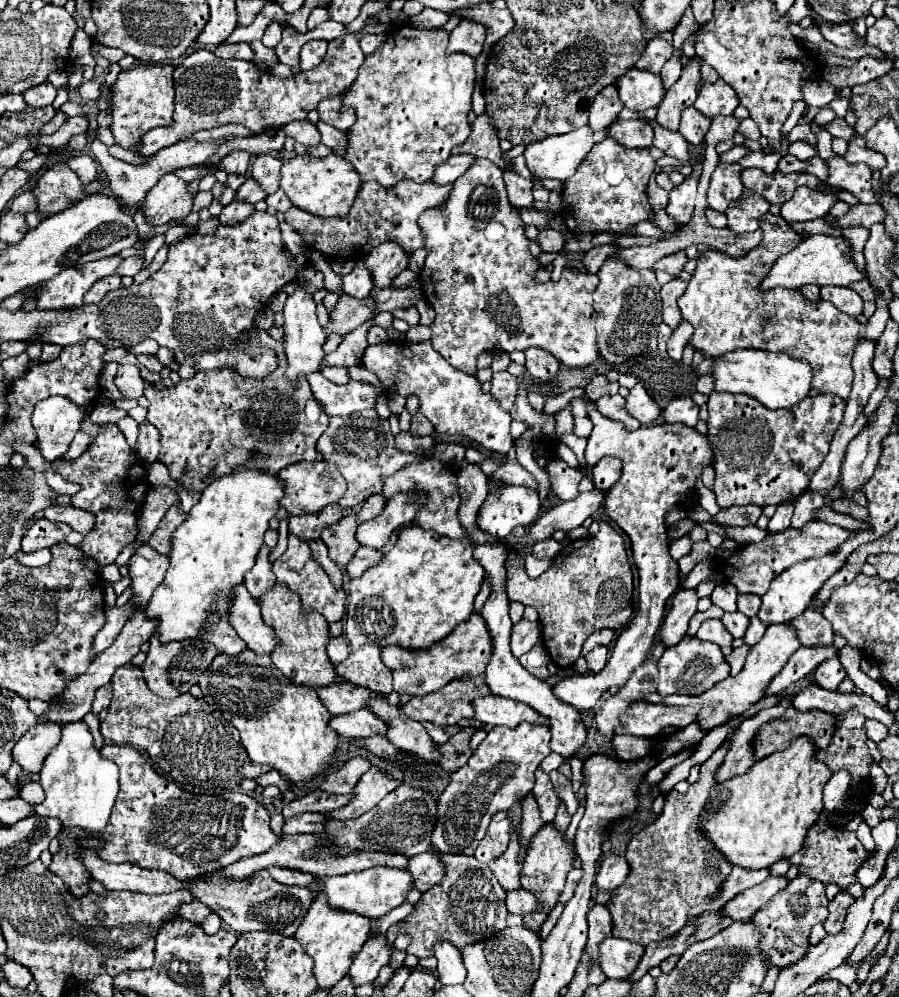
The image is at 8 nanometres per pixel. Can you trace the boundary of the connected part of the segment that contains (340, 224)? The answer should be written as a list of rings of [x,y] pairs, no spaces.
[[[369,180],[357,192],[357,198],[345,218],[317,218],[305,210],[291,206],[285,212],[285,220],[293,224],[299,234],[303,236],[305,244],[313,250],[329,258],[345,258],[345,260],[361,260],[365,258],[375,246],[383,242],[397,242],[405,252],[415,252],[423,246],[423,236],[417,226],[417,218],[423,210],[435,208],[445,204],[449,198],[451,186],[437,186],[433,182],[399,182],[393,188],[383,188],[377,182]]]

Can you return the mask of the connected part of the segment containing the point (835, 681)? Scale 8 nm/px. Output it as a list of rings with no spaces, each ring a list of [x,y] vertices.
[[[831,658],[821,662],[821,666],[817,666],[817,670],[813,672],[813,680],[817,686],[825,688],[825,690],[835,690],[839,686],[839,682],[847,676],[845,668],[841,666],[839,658]]]

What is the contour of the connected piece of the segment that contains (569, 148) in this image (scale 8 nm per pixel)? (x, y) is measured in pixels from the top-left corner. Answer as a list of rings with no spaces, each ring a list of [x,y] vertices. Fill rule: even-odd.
[[[581,126],[573,132],[529,144],[523,156],[527,160],[527,168],[537,180],[567,180],[575,174],[591,148],[593,132],[589,126]]]

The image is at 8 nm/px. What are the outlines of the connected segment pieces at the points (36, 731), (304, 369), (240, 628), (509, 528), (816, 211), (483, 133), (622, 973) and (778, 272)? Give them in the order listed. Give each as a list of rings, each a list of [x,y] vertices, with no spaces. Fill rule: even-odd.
[[[41,722],[27,730],[21,740],[13,748],[13,760],[21,766],[21,770],[29,774],[37,774],[43,766],[45,756],[53,746],[57,746],[61,738],[61,726],[53,722]]]
[[[297,284],[297,290],[287,298],[285,302],[285,308],[283,308],[283,314],[285,314],[285,340],[283,340],[283,348],[285,348],[285,354],[287,354],[287,360],[289,360],[289,366],[287,366],[287,378],[289,380],[297,380],[299,374],[311,374],[311,372],[317,372],[319,366],[321,366],[321,360],[325,356],[323,352],[323,344],[325,344],[325,332],[317,320],[317,314],[315,314],[315,300],[309,292],[305,292],[299,284]]]
[[[237,586],[233,590],[229,622],[237,630],[237,634],[245,640],[247,648],[251,648],[255,654],[269,656],[279,646],[273,628],[263,622],[257,600],[253,600],[253,596],[245,590],[245,586]]]
[[[507,486],[507,490],[497,490],[497,494],[489,492],[485,502],[481,504],[479,508],[479,514],[477,514],[477,526],[485,532],[489,532],[491,536],[497,536],[497,538],[505,538],[513,532],[515,526],[525,526],[529,528],[537,516],[539,516],[539,498],[537,498],[537,492],[533,488],[525,488],[525,486]]]
[[[801,186],[795,190],[793,198],[787,200],[781,206],[781,216],[787,222],[807,222],[817,220],[829,214],[829,208],[837,202],[833,194],[823,194],[817,190],[811,190],[807,186]]]
[[[481,114],[475,118],[471,124],[471,134],[469,138],[453,150],[453,154],[471,154],[471,156],[481,156],[491,160],[495,166],[501,170],[507,166],[503,162],[503,152],[499,148],[499,138],[495,134],[495,128],[489,124],[489,116]]]
[[[611,936],[611,938],[605,938],[605,942],[601,942],[599,952],[601,952],[601,960],[597,962],[603,974],[607,978],[623,980],[637,968],[637,962],[641,960],[641,954],[645,950],[641,944]]]
[[[815,234],[815,236],[807,236],[803,242],[799,242],[789,254],[777,258],[777,262],[769,270],[767,278],[761,282],[761,290],[765,292],[765,290],[773,290],[777,286],[783,286],[783,288],[789,288],[789,290],[799,290],[805,284],[849,286],[851,282],[857,282],[861,278],[865,278],[865,276],[853,264],[851,248],[849,248],[849,242],[845,238]],[[839,280],[851,280],[851,282],[839,282]]]

